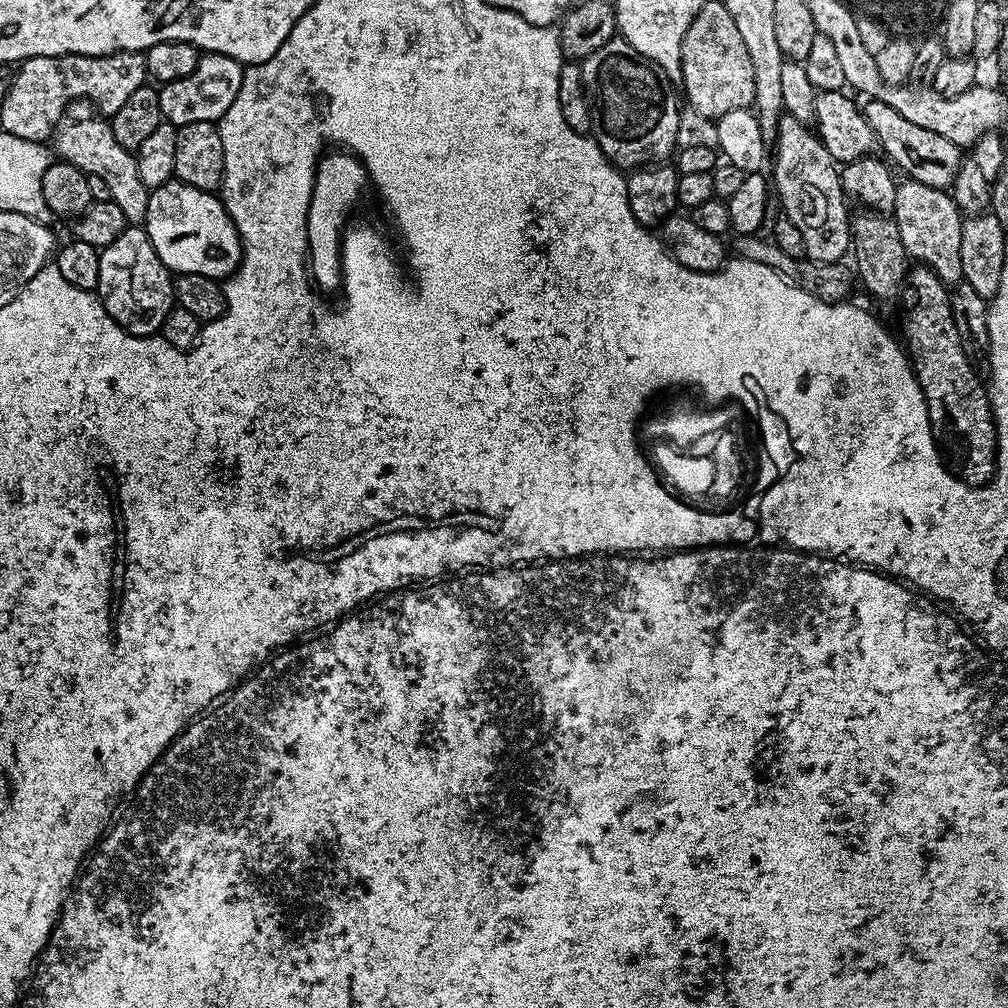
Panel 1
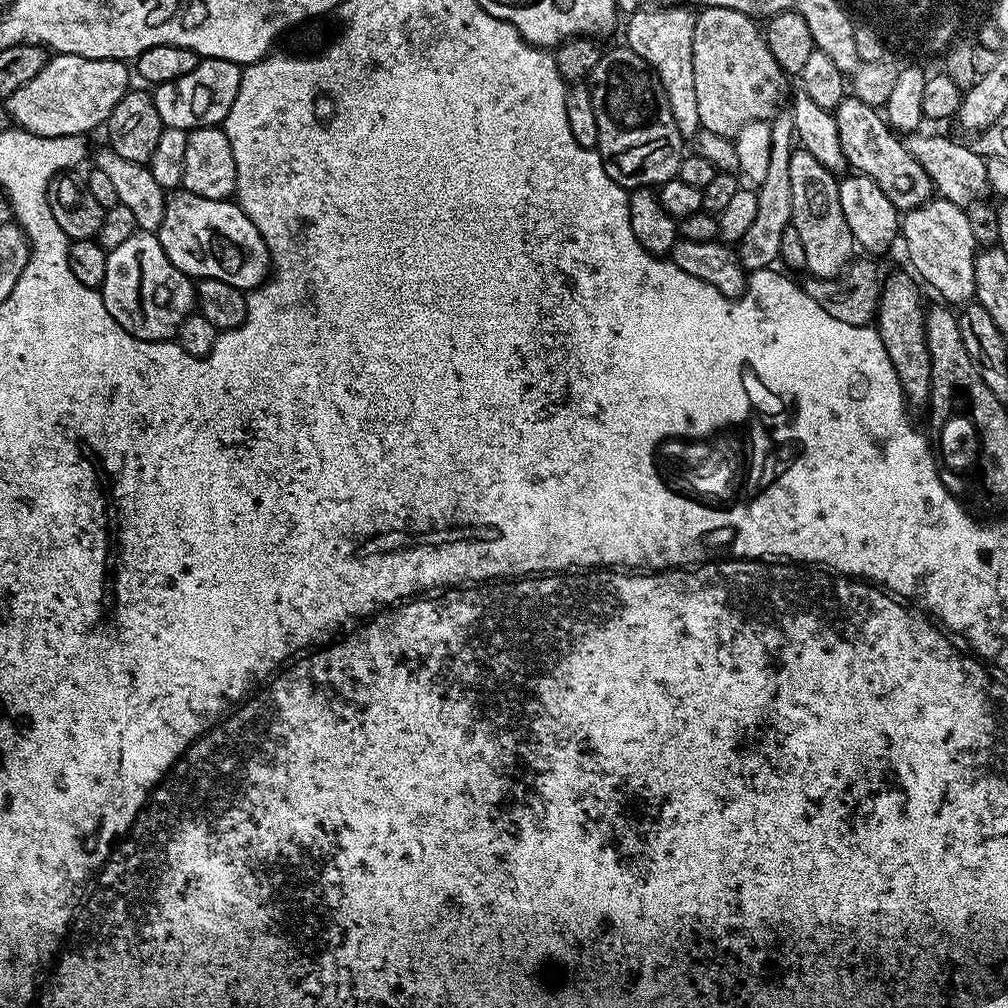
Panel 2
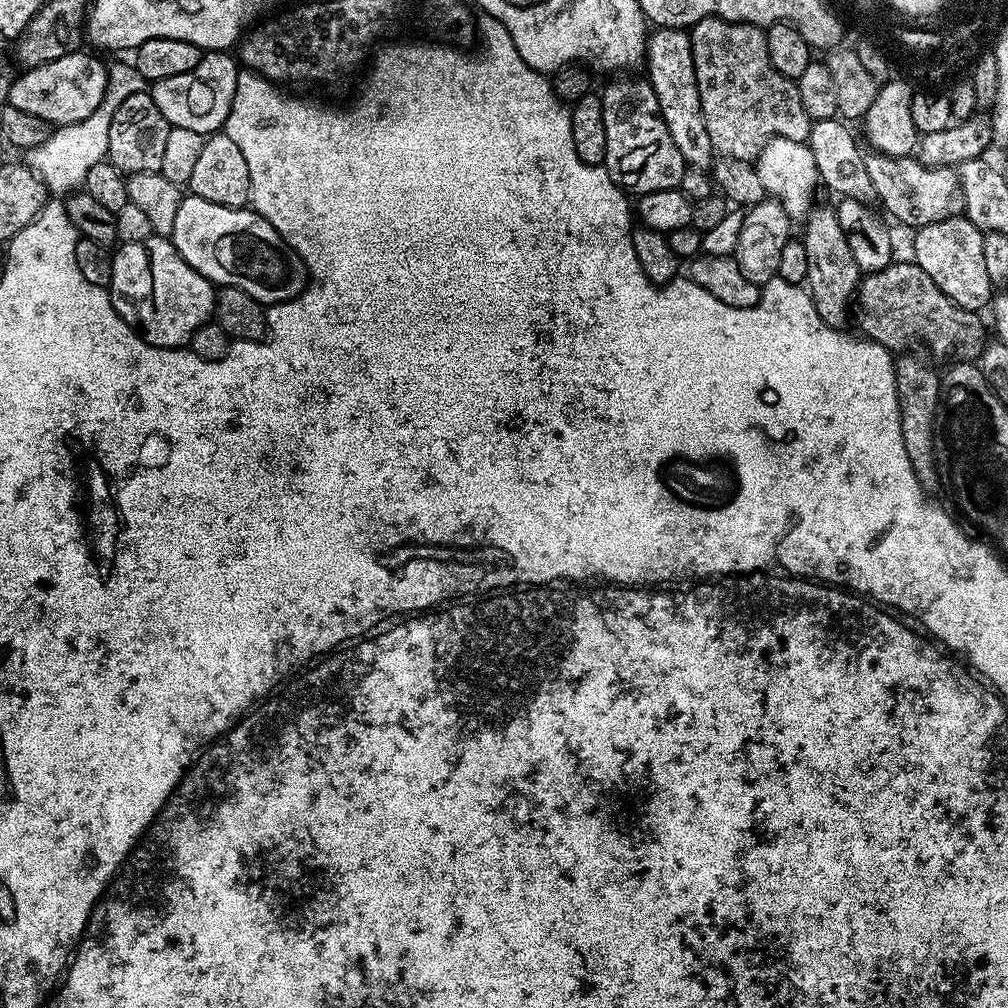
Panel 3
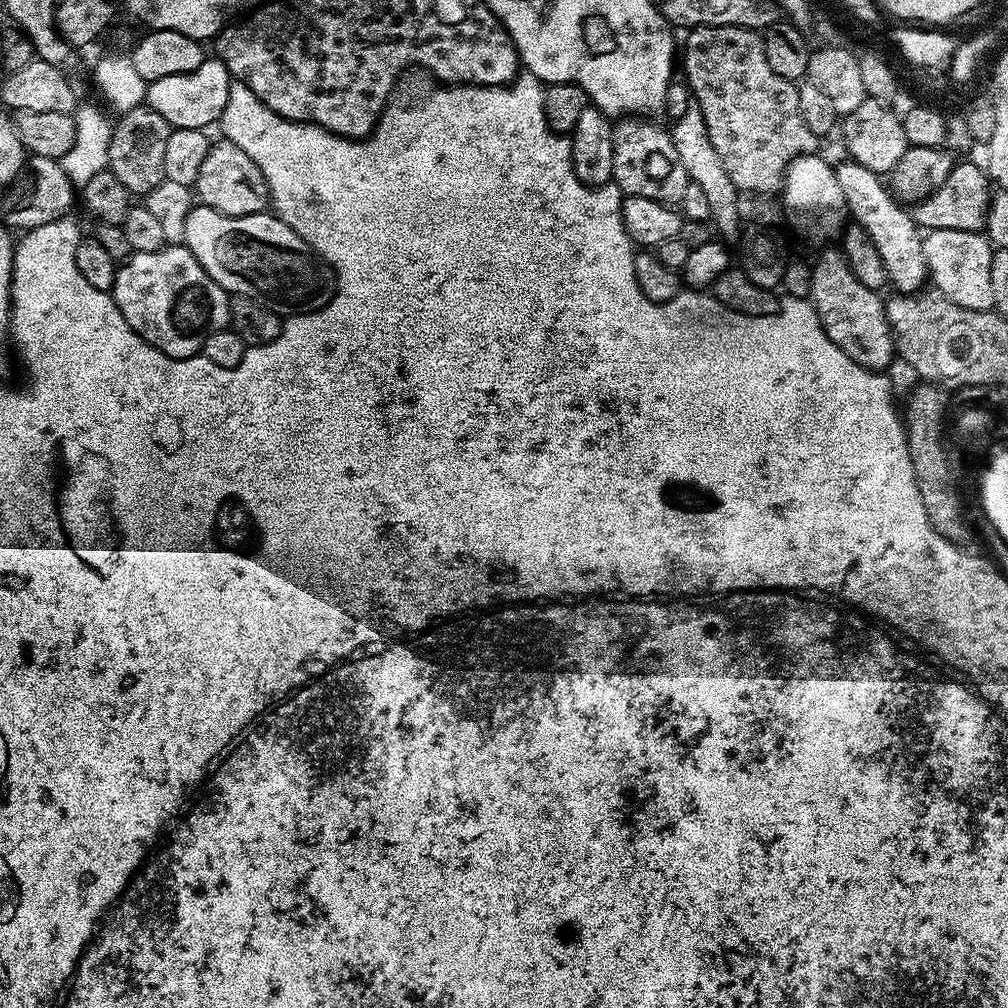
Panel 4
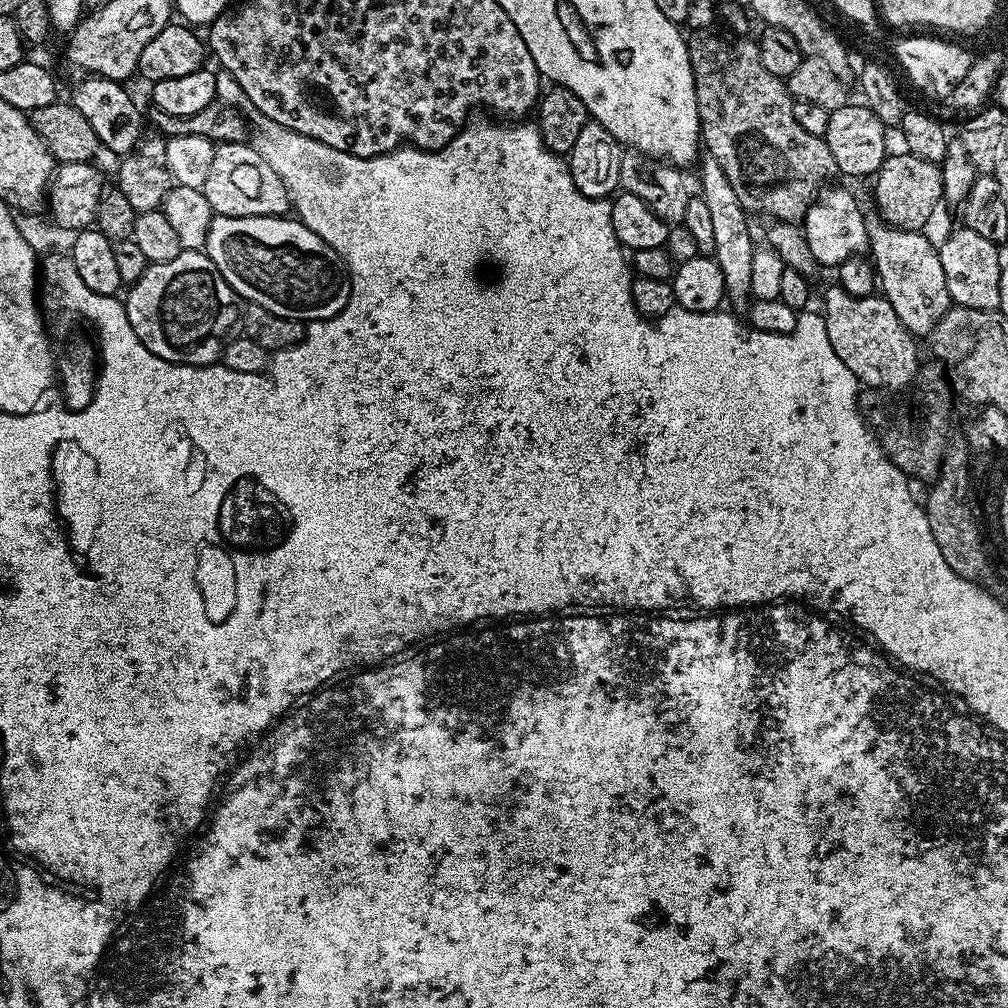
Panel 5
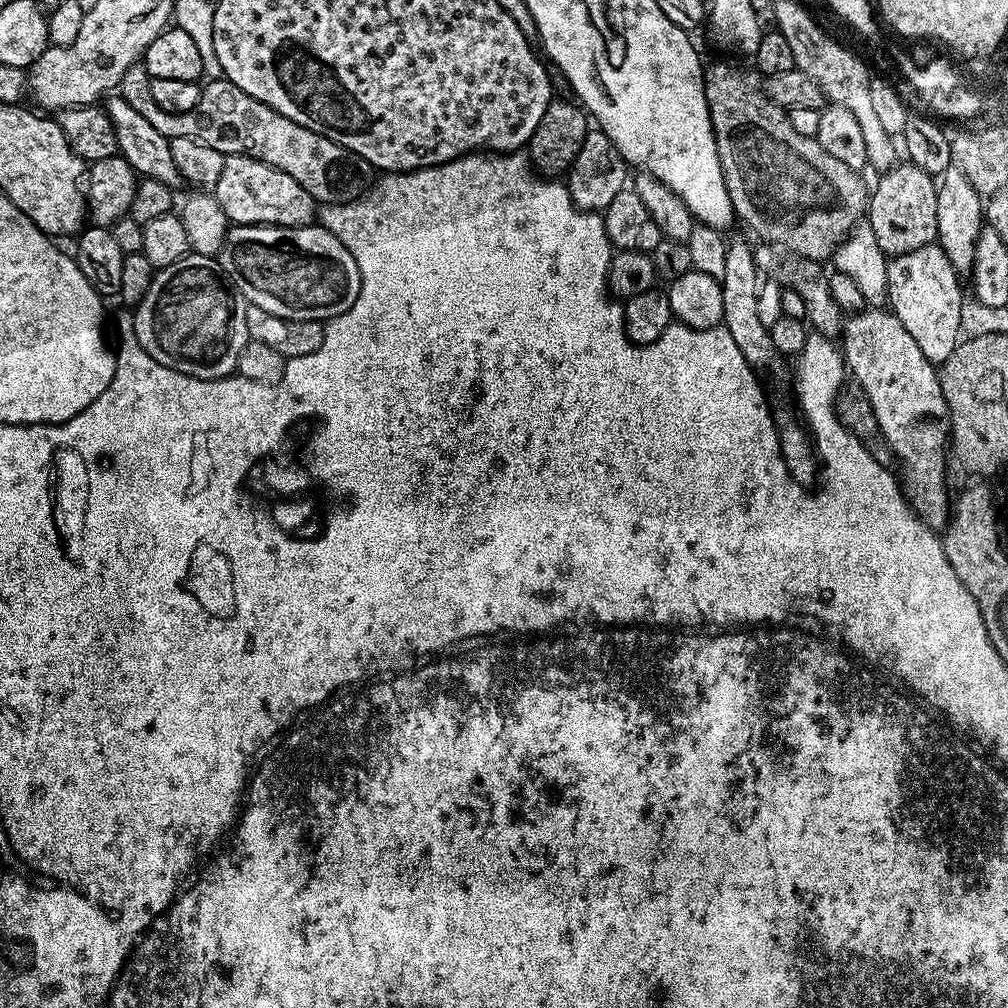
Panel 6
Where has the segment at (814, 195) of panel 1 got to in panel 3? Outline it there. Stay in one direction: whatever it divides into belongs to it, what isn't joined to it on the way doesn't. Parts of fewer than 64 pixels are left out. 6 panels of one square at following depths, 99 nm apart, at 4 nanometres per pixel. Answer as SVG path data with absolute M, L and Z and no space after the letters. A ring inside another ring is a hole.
M813 207L803 221L802 239L806 246L806 281L818 314L831 328L840 328L843 320L850 316L850 305L860 287L862 273L858 262L854 262L854 254L850 254L850 245L846 243L846 234L836 217L835 207Z

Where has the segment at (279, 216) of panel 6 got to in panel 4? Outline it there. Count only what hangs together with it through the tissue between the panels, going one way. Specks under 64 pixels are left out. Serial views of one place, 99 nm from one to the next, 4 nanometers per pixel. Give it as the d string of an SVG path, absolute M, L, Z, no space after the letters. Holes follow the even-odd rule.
M220 138L208 149L198 178L194 185L194 196L205 208L213 208L227 216L249 216L263 212L269 207L268 183L262 170L255 164L254 158L246 150L234 146L234 142Z

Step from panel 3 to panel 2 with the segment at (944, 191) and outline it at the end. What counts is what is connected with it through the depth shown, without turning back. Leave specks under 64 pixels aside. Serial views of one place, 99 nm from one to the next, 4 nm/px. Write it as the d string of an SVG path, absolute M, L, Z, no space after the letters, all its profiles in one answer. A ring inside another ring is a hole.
M845 95L844 101L834 109L838 126L838 142L842 142L842 154L849 169L861 176L874 178L882 186L882 194L894 202L901 213L925 204L933 199L932 180L922 170L922 166L910 154L905 141L889 127L888 121L877 109L863 104L857 96Z

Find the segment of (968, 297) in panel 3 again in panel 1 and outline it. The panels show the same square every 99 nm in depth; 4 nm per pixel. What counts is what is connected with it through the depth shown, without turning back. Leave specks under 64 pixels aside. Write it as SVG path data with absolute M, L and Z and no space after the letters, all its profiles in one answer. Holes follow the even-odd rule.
M905 179L896 189L891 215L898 226L902 246L917 265L931 270L945 286L955 286L963 281L962 226L965 217L945 189Z

